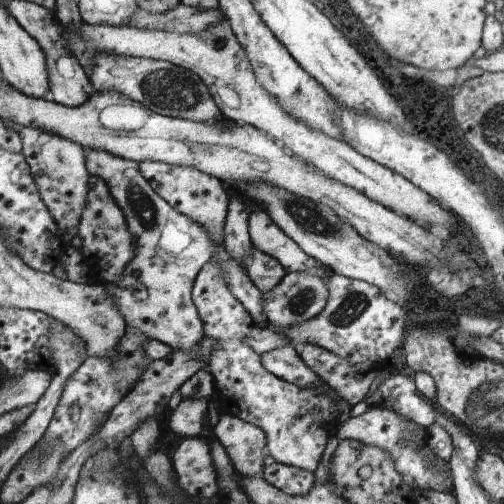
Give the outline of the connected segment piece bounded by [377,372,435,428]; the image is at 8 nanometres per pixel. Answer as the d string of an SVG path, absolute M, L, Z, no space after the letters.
M392 374L381 382L377 390L382 394L382 405L398 415L426 428L435 422L433 402L417 391L412 374Z

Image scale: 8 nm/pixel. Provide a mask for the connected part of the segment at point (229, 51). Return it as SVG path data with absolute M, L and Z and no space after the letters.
M220 17L215 25L195 34L140 30L126 25L88 24L85 24L80 33L70 33L62 24L61 27L68 50L71 50L78 59L88 74L88 78L91 73L93 56L100 51L131 57L160 59L187 68L203 80L224 118L236 124L255 126L274 138L289 152L322 171L326 176L352 187L365 194L370 200L395 213L411 218L419 224L444 227L454 238L459 239L468 247L468 244L463 240L471 241L472 234L466 231L462 222L459 222L453 212L446 210L428 193L405 179L401 174L356 152L348 143L330 138L323 132L310 128L306 123L295 121L286 113L276 97L268 94L256 82L246 53L225 17Z

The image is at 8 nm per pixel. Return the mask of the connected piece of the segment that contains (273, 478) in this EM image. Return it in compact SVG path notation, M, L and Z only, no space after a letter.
M269 452L264 464L262 478L289 495L307 495L314 486L315 473L279 462Z

